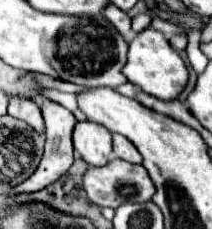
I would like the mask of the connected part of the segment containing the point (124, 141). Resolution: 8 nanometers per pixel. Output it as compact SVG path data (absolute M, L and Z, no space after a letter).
M114 134L114 156L118 156L118 158L110 160L106 166L100 166L100 168L90 166L84 172L84 190L88 194L88 200L102 206L102 208L104 206L118 208L120 204L126 204L126 202L146 202L146 200L150 200L154 196L154 184L152 184L148 172L144 170L144 166L140 166L142 156L136 150L136 146L126 136Z

